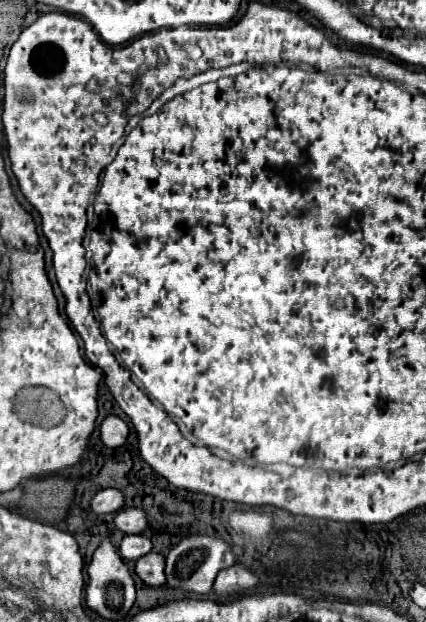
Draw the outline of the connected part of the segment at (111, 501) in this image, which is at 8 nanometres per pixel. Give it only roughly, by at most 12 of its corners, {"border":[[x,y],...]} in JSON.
{"border":[[100,490],[92,500],[96,514],[118,512],[124,506],[124,492]]}

